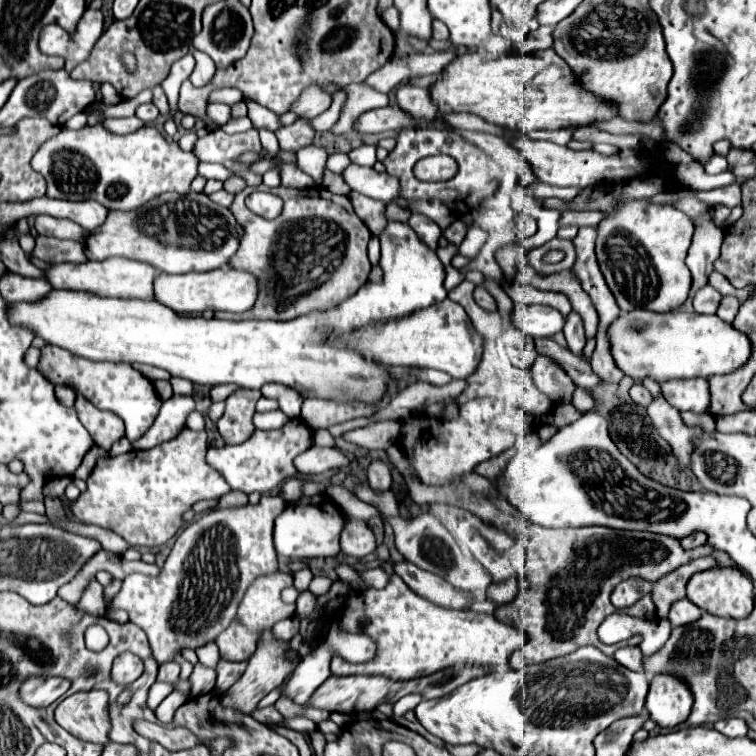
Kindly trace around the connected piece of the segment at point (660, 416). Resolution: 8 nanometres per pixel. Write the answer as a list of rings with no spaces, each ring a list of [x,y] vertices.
[[[663,394],[653,398],[651,406],[647,408],[647,414],[653,422],[653,426],[659,430],[659,434],[671,444],[675,458],[681,466],[689,466],[689,454],[693,450],[693,438],[699,436],[701,428],[689,428],[683,420],[679,410],[675,410]]]

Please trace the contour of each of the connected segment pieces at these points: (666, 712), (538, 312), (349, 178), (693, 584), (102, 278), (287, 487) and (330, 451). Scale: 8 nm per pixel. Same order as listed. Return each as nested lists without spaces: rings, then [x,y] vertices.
[[[655,676],[649,686],[645,708],[659,728],[675,728],[683,724],[691,712],[693,696],[689,688],[671,676]]]
[[[515,304],[513,322],[519,330],[523,330],[527,336],[555,336],[565,326],[565,316],[549,306],[525,306]]]
[[[351,164],[343,172],[343,178],[351,186],[351,190],[361,192],[369,198],[381,200],[385,204],[391,204],[401,198],[399,180],[387,172],[377,172],[373,168],[363,168],[363,166]]]
[[[713,566],[705,572],[697,572],[687,582],[687,598],[697,604],[701,610],[721,616],[721,618],[745,618],[753,610],[753,596],[755,588],[751,578],[741,572],[739,568],[721,568]]]
[[[107,258],[103,262],[85,262],[85,264],[55,264],[45,272],[47,280],[53,288],[65,290],[81,290],[97,296],[113,296],[113,298],[137,298],[137,300],[153,300],[153,280],[161,274],[155,266],[147,262],[135,262],[127,258]]]
[[[293,478],[293,480],[287,480],[281,488],[281,496],[285,500],[297,500],[301,496],[301,482],[299,478]]]
[[[313,446],[307,450],[307,454],[299,454],[295,458],[295,466],[303,474],[321,474],[327,470],[341,470],[349,466],[349,458],[337,448]]]

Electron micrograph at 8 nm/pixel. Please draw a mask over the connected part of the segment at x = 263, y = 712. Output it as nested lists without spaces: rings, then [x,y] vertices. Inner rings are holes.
[[[274,705],[257,709],[251,715],[258,722],[266,724],[280,724],[283,720],[281,713],[275,708]]]

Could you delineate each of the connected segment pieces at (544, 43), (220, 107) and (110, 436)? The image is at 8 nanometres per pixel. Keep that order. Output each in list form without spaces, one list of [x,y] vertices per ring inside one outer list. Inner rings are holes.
[[[539,26],[539,30],[531,32],[527,36],[527,40],[523,44],[515,44],[515,48],[519,52],[529,54],[529,52],[535,52],[535,50],[545,50],[551,44],[553,44],[553,28],[551,26]]]
[[[211,102],[211,104],[207,106],[207,114],[209,114],[217,124],[221,124],[221,126],[231,120],[231,110],[229,110],[229,106],[223,104],[223,102]]]
[[[77,392],[77,402],[75,402],[75,410],[79,414],[79,420],[83,422],[83,426],[89,430],[93,442],[103,448],[103,450],[111,450],[113,442],[117,442],[119,438],[125,436],[125,426],[123,420],[113,414],[113,412],[103,412],[99,408],[95,408],[87,398],[83,398],[83,394]]]

